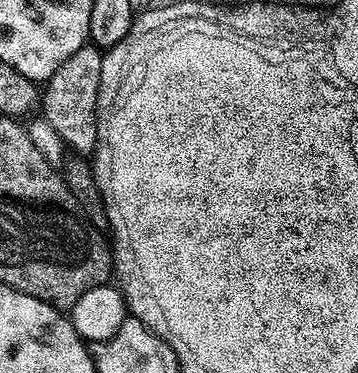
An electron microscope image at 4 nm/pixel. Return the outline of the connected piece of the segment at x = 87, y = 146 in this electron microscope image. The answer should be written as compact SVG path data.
M88 42L81 50L77 50L77 54L69 54L69 58L57 66L54 74L45 81L41 92L42 119L47 120L53 130L57 130L64 145L75 154L91 154L95 150L102 65L103 52Z

